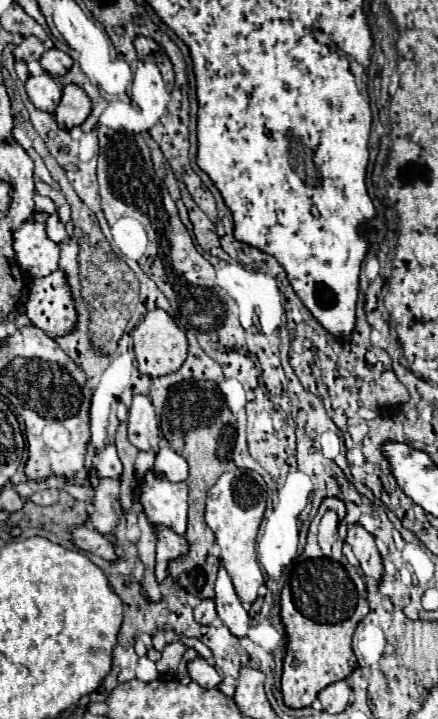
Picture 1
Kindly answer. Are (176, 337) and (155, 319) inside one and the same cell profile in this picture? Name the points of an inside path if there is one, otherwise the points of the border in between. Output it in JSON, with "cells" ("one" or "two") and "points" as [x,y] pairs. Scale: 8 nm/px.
{"cells":"one","points":[[167,328]]}

